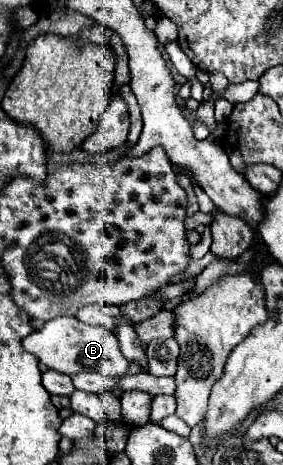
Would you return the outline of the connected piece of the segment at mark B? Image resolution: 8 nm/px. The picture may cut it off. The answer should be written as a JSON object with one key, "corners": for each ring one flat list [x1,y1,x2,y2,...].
{"corners":[[60,316,44,322,44,326,26,336,22,344,42,364,70,376,78,372,100,372,104,376,122,376,128,370,128,360,120,352,116,336,102,326,84,324,74,316]]}

